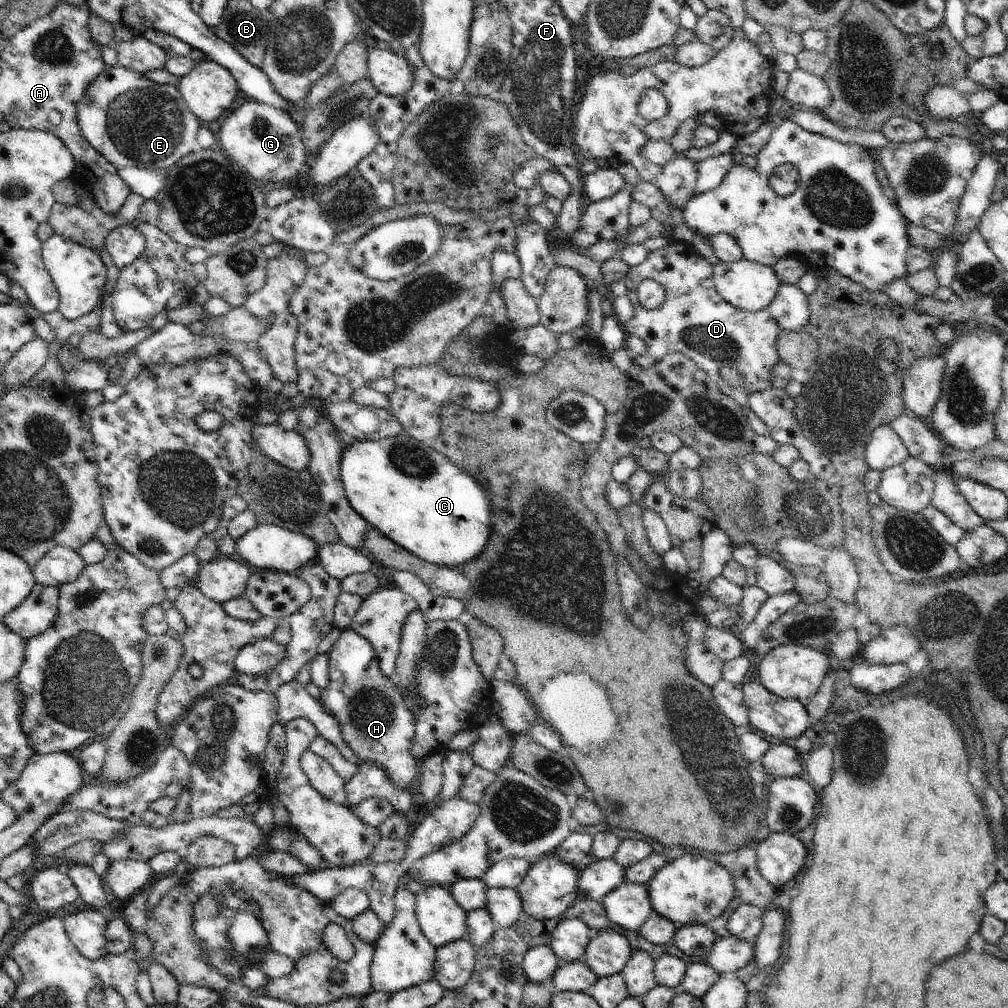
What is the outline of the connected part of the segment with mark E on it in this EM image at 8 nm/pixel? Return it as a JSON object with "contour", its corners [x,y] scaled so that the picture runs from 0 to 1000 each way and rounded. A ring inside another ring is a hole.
{"contour":[[[119,63],[106,65],[84,89],[76,103],[76,118],[83,137],[116,168],[168,168],[196,147],[194,133],[200,125],[175,86],[151,81]]]}

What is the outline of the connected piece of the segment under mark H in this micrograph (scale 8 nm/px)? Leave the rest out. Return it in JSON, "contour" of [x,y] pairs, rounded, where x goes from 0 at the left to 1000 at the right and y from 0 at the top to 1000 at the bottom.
{"contour":[[[345,623],[337,628],[325,649],[326,676],[316,693],[325,708],[335,715],[341,736],[360,757],[372,756],[395,783],[410,782],[417,764],[409,748],[413,717],[408,697],[398,690],[393,676],[381,671],[371,642],[349,624]]]}

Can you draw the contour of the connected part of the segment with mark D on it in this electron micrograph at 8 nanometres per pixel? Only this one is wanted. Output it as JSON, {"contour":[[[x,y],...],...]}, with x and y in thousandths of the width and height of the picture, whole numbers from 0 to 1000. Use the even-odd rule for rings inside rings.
{"contour":[[[670,238],[663,245],[645,249],[636,262],[625,265],[616,278],[622,284],[622,293],[628,300],[630,311],[619,325],[622,333],[632,333],[643,343],[643,349],[630,351],[627,356],[629,361],[644,366],[657,359],[662,351],[679,351],[698,367],[716,389],[733,399],[737,416],[750,431],[760,432],[760,422],[746,409],[743,395],[750,388],[767,384],[765,369],[775,357],[771,346],[775,325],[760,307],[739,309],[720,300],[709,287],[707,263],[701,253],[692,250],[690,244]],[[640,276],[647,276],[660,288],[659,300],[652,307],[641,307],[633,299],[633,282]],[[720,361],[730,363],[732,371],[736,373],[736,385],[729,385],[716,375],[714,367]]]}

